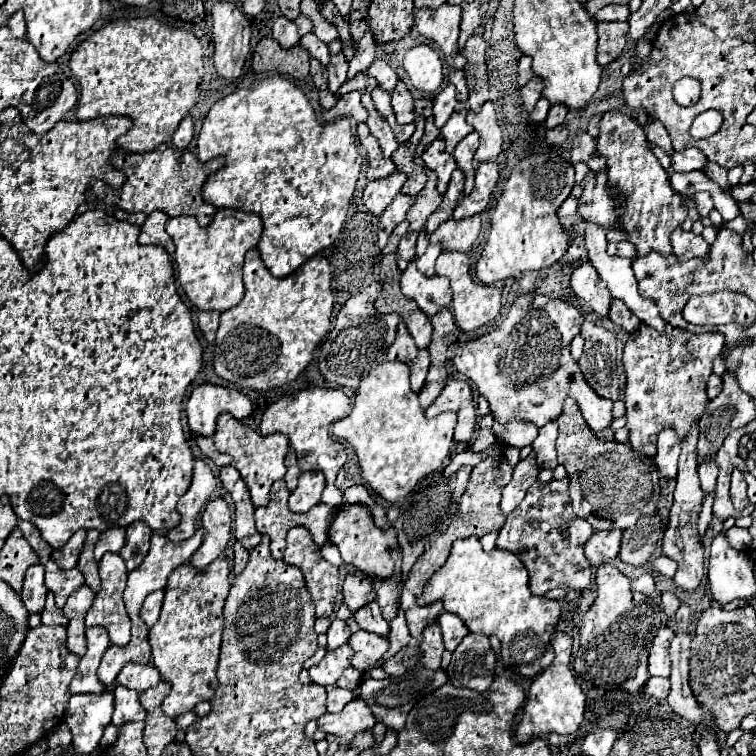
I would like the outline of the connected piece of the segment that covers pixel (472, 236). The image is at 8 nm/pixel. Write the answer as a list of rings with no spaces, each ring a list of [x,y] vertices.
[[[469,217],[461,221],[445,221],[437,231],[431,235],[431,243],[441,243],[445,251],[461,251],[467,253],[481,231],[481,217]]]

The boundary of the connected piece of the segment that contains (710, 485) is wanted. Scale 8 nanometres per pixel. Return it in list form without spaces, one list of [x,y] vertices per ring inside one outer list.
[[[715,459],[703,461],[703,463],[699,465],[699,479],[701,479],[701,489],[703,489],[705,493],[715,489],[717,475],[719,475],[719,465],[717,465],[717,461],[715,461]]]

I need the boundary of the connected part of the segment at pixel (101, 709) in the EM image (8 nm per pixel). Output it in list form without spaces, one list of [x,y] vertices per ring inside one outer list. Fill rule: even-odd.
[[[107,689],[101,695],[73,695],[65,711],[65,723],[73,733],[77,753],[89,755],[99,745],[105,727],[113,715],[113,693]]]

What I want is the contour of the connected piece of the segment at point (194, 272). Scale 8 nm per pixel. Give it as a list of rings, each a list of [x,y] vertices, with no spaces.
[[[219,209],[207,227],[201,227],[197,219],[181,215],[171,217],[165,231],[175,243],[177,279],[185,289],[189,301],[203,311],[227,311],[243,299],[243,257],[259,243],[263,223],[257,213],[245,213],[239,209]]]

